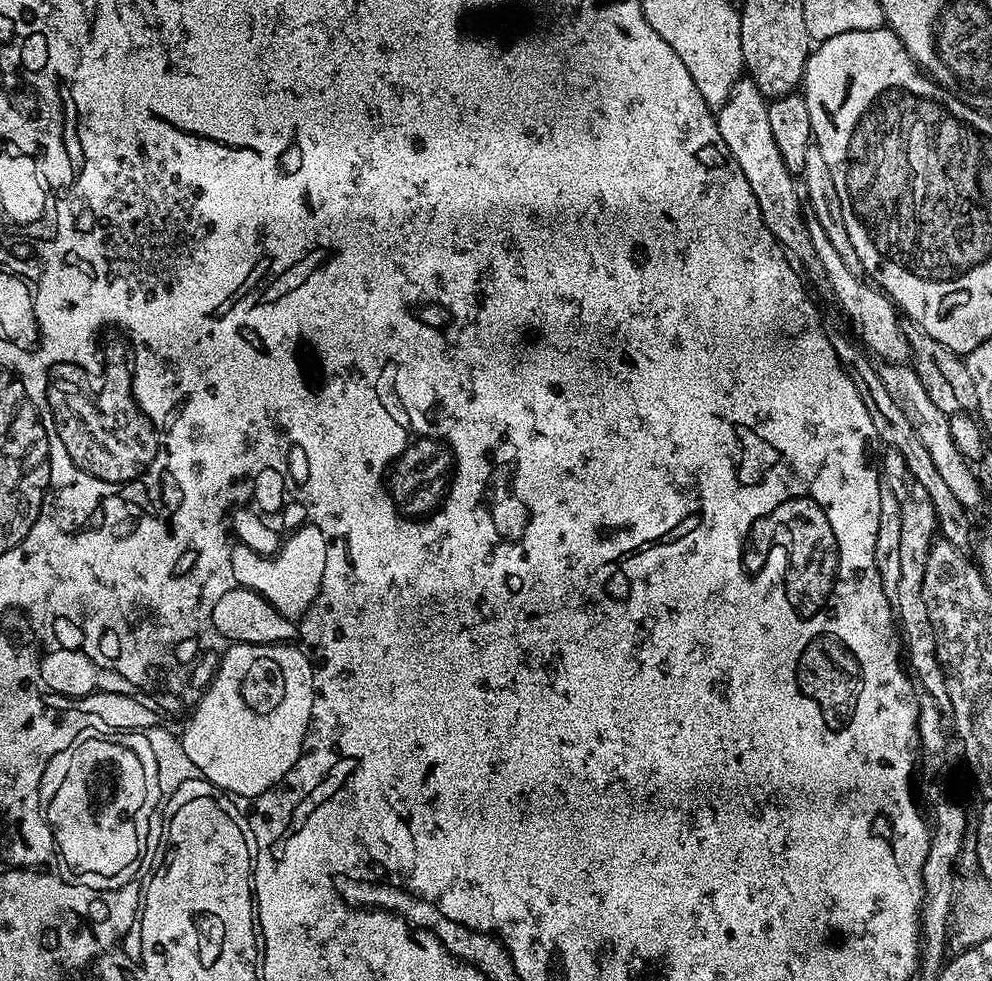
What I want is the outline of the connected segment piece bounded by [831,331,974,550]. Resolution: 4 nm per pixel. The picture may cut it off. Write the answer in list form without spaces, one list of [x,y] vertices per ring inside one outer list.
[[[833,331],[831,338],[836,357],[840,359],[840,364],[844,367],[844,373],[850,378],[850,382],[854,382],[854,386],[858,390],[858,398],[862,398],[867,412],[870,413],[870,422],[874,422],[876,440],[879,443],[888,444],[884,446],[891,451],[900,452],[910,474],[916,479],[916,483],[921,484],[930,494],[930,502],[934,502],[936,511],[939,535],[956,548],[967,549],[967,544],[969,543],[969,547],[973,543],[974,536],[968,533],[968,520],[964,517],[967,516],[966,509],[960,505],[958,498],[954,498],[950,486],[946,486],[946,478],[942,478],[942,474],[938,474],[938,470],[930,458],[930,450],[926,450],[926,446],[922,446],[922,438],[918,438],[918,434],[914,434],[914,426],[910,426],[910,418],[906,418],[906,414],[902,414],[902,406],[898,406],[898,402],[894,402],[894,398],[890,398],[890,390],[886,390],[877,367],[873,367],[871,364],[873,361],[855,343],[852,345],[842,333]]]

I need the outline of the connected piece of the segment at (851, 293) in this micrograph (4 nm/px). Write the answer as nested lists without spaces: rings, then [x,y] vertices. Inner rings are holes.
[[[811,214],[805,215],[804,225],[810,234],[810,242],[814,246],[816,264],[818,268],[824,271],[824,276],[828,279],[828,288],[832,291],[833,298],[840,303],[840,308],[848,315],[848,320],[852,323],[853,330],[860,335],[861,341],[859,340],[859,343],[863,345],[873,357],[881,356],[881,361],[907,361],[910,356],[908,341],[902,335],[902,328],[900,332],[899,326],[896,325],[895,318],[892,317],[894,308],[888,297],[873,287],[871,283],[861,279],[857,273],[852,272],[850,268],[846,266],[846,262],[842,262],[842,258],[838,255],[838,250],[834,250],[834,245],[830,242],[830,238],[826,238],[826,230],[822,230],[822,224],[818,222],[816,216]]]

